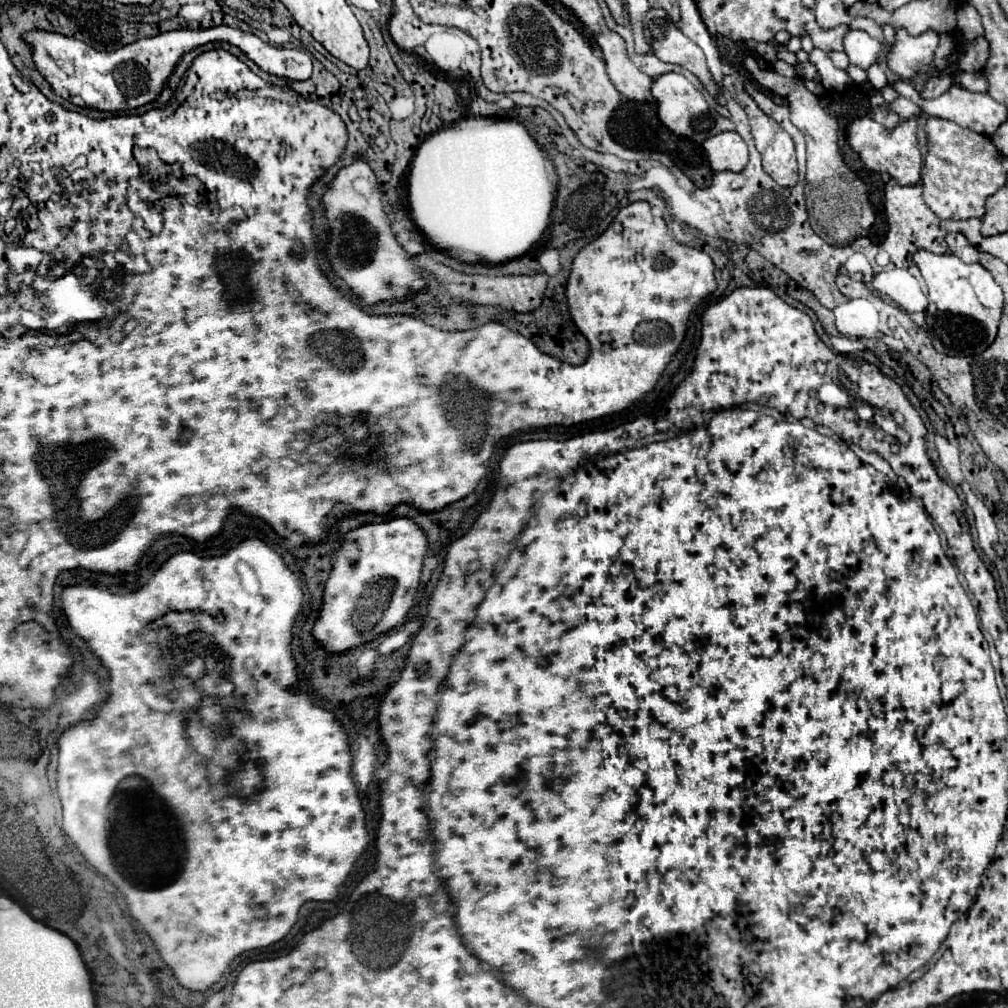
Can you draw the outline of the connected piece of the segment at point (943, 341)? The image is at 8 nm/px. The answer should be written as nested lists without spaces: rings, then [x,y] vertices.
[[[919,250],[913,256],[927,288],[929,308],[925,312],[933,346],[949,356],[977,356],[997,338],[997,326],[1003,310],[1003,290],[991,272],[981,264],[965,264],[953,254],[933,254]]]

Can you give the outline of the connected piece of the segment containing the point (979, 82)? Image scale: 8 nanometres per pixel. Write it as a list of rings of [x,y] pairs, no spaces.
[[[961,72],[959,74],[959,86],[963,86],[969,92],[987,92],[987,82],[979,72],[977,74]]]

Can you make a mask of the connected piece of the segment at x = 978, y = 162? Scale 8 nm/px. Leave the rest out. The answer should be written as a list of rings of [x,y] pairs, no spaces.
[[[929,118],[925,130],[929,140],[929,154],[921,170],[921,182],[927,206],[939,218],[951,220],[983,218],[987,198],[1007,182],[999,150],[993,146],[989,136],[977,134],[969,128],[961,128],[951,120]]]

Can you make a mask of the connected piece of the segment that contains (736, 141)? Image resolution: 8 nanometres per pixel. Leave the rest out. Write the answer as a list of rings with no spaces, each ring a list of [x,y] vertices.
[[[721,132],[703,142],[703,150],[713,172],[739,172],[745,170],[749,152],[743,138],[737,132]]]

